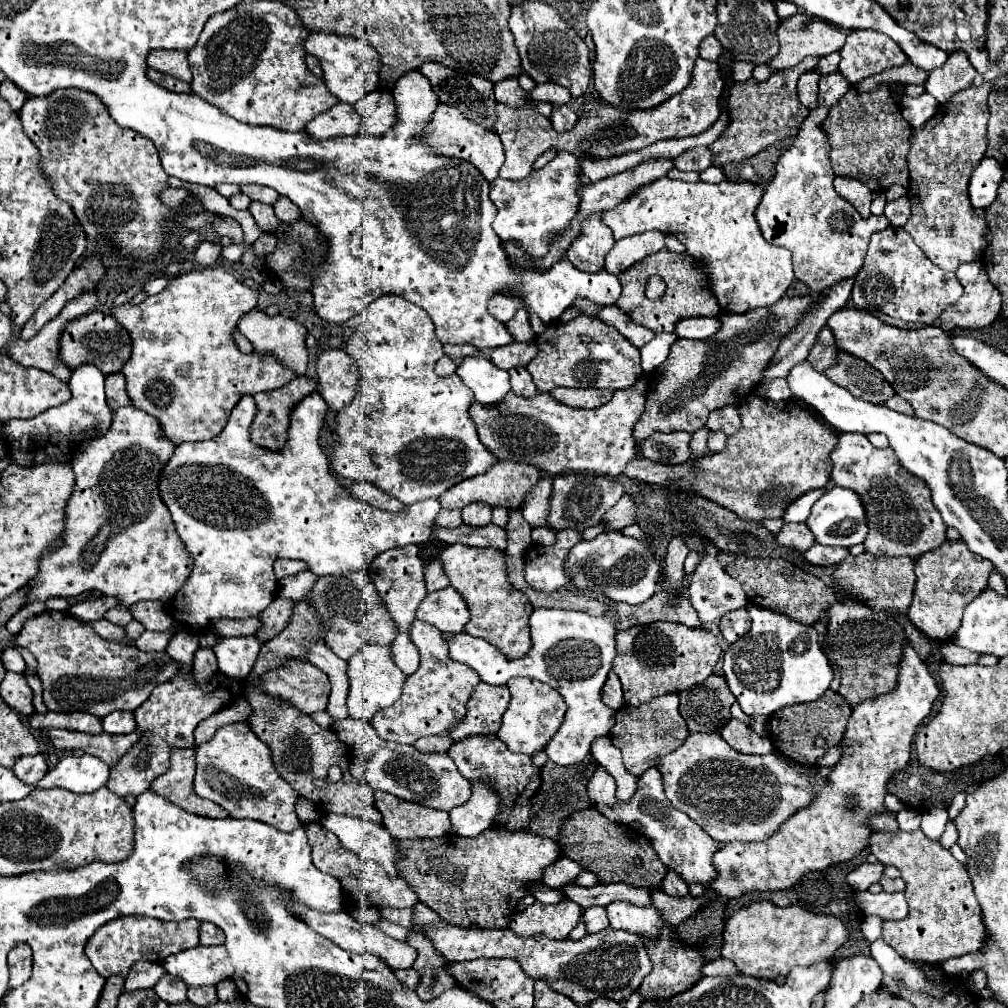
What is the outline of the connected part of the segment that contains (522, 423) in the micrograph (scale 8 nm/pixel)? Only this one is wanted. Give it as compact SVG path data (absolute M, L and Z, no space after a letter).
M642 375L630 389L618 389L612 401L598 409L574 409L556 401L550 393L538 393L532 399L508 393L502 403L472 403L470 417L478 427L480 441L498 459L534 465L548 475L602 473L616 477L636 455L632 429L642 417L646 395L648 379Z

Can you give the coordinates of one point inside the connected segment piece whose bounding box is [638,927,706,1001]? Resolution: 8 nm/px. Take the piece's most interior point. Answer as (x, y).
(675, 968)

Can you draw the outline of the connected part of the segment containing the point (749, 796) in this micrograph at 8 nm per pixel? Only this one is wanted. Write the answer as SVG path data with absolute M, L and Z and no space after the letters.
M692 733L680 749L658 759L656 767L664 775L664 793L670 803L720 843L770 839L790 815L810 805L828 783L828 777L818 775L816 767L786 761L778 753L738 753L718 733Z

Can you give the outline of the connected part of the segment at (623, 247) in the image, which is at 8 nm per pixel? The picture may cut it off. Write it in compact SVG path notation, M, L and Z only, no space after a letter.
M644 231L642 235L632 235L618 241L606 255L604 265L608 273L620 273L632 263L638 263L640 259L662 249L666 249L666 235L660 231Z

